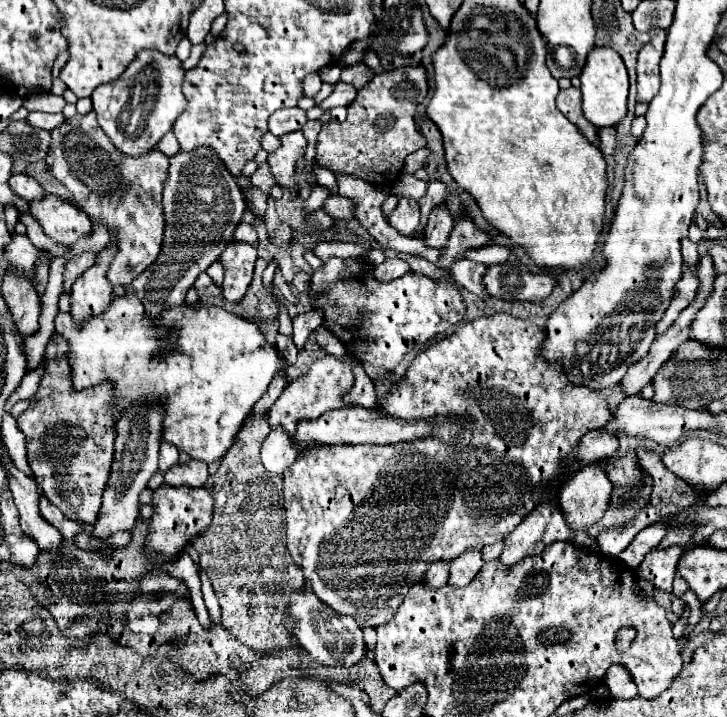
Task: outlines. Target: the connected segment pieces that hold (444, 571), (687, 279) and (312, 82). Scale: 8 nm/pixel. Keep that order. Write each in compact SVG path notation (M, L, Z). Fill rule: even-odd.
M448 562L430 564L428 572L424 574L422 584L428 584L428 588L442 588L446 584L446 580L448 580L448 568L450 568Z
M684 272L682 280L676 284L674 300L670 302L670 306L668 306L668 310L666 310L664 318L662 318L662 322L658 322L658 326L656 326L658 334L666 332L666 330L674 324L674 320L678 318L678 314L696 298L698 286L700 286L700 280L696 280L696 276L694 276L692 272Z
M308 74L302 84L304 84L304 94L310 96L310 98L314 98L322 88L322 80L320 80L318 74Z

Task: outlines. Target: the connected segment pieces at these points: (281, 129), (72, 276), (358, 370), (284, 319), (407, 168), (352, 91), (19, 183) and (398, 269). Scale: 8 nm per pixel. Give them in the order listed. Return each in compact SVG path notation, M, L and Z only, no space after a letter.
M298 106L294 108L282 108L282 110L276 110L270 120L268 120L268 130L274 134L274 136L282 136L286 132L294 132L294 130L302 130L302 126L308 122L306 118L306 112Z
M84 252L84 254L80 254L80 256L76 256L76 258L72 258L72 260L66 262L66 268L64 268L64 290L62 290L62 294L70 294L72 292L72 284L76 282L76 278L80 278L86 272L86 268L90 268L96 262L96 256L98 254Z
M360 364L354 366L354 376L356 376L354 386L344 394L346 404L362 406L362 408L372 408L376 404L376 400L378 400L376 392L374 392L372 380L366 376L366 372L364 372L364 368Z
M274 298L274 300L276 300L276 304L280 306L280 334L292 336L292 320L290 320L290 316L288 316L288 312L286 312L286 306L284 306L278 298Z
M422 148L422 150L414 152L414 154L410 154L410 156L406 158L406 164L404 164L404 170L402 170L402 172L412 174L412 172L416 172L416 168L422 168L422 166L424 166L424 158L426 158L428 154L430 154L428 148Z
M340 82L334 86L334 92L320 104L322 110L328 110L328 108L334 108L334 106L348 106L352 104L352 100L356 98L358 90L346 82Z
M14 174L10 178L10 188L14 194L18 194L20 198L24 198L28 202L40 200L46 196L46 190L38 184L38 180L28 176L28 174Z
M386 258L384 264L374 268L374 278L380 282L390 282L396 280L400 276L404 276L410 270L410 266L398 258Z

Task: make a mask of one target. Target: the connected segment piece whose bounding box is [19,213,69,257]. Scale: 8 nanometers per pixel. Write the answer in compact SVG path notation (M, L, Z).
M19 213L19 220L27 227L26 235L38 249L48 251L52 257L60 257L68 251L68 247L57 245L46 236L38 221L30 214Z

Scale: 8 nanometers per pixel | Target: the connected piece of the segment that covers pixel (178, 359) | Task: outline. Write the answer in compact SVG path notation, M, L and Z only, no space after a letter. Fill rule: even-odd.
M128 292L114 298L106 312L84 320L84 324L74 324L72 316L62 312L56 316L54 324L56 332L64 336L70 346L68 364L72 370L74 390L96 386L106 380L112 382L114 420L120 418L120 412L138 404L164 406L166 412L162 420L162 440L174 444L190 458L202 460L206 464L216 462L228 452L252 406L260 400L260 396L264 396L276 372L280 368L286 368L286 360L282 358L282 354L266 342L254 322L230 314L220 306L176 306L164 310L158 320L152 320L144 314L144 306L140 304L140 300L132 292ZM172 332L176 334L176 342L168 346L168 340L172 340Z

